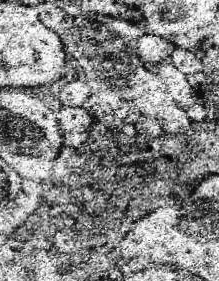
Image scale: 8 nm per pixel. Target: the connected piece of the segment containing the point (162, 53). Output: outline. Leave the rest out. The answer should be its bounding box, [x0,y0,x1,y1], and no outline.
[138,35,172,63]

